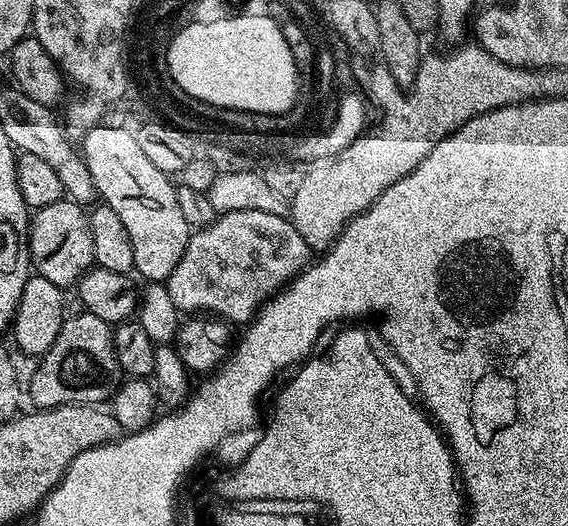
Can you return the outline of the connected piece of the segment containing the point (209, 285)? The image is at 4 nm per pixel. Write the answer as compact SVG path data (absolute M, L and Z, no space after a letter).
M234 210L219 213L216 220L189 235L186 250L166 283L170 298L181 313L211 314L233 325L243 325L309 263L310 249L287 215Z

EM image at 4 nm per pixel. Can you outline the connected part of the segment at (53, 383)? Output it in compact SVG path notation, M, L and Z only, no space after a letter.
M80 310L77 316L69 315L64 321L54 346L46 355L39 357L32 381L27 381L26 392L32 395L37 409L57 408L67 404L103 405L122 383L122 373L112 345L113 329L102 318Z

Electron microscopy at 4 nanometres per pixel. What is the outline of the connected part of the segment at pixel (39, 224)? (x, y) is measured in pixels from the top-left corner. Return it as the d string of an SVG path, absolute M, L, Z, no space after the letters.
M67 198L35 209L28 222L28 259L35 275L46 278L46 282L54 282L54 286L62 290L71 289L96 264L88 212Z

